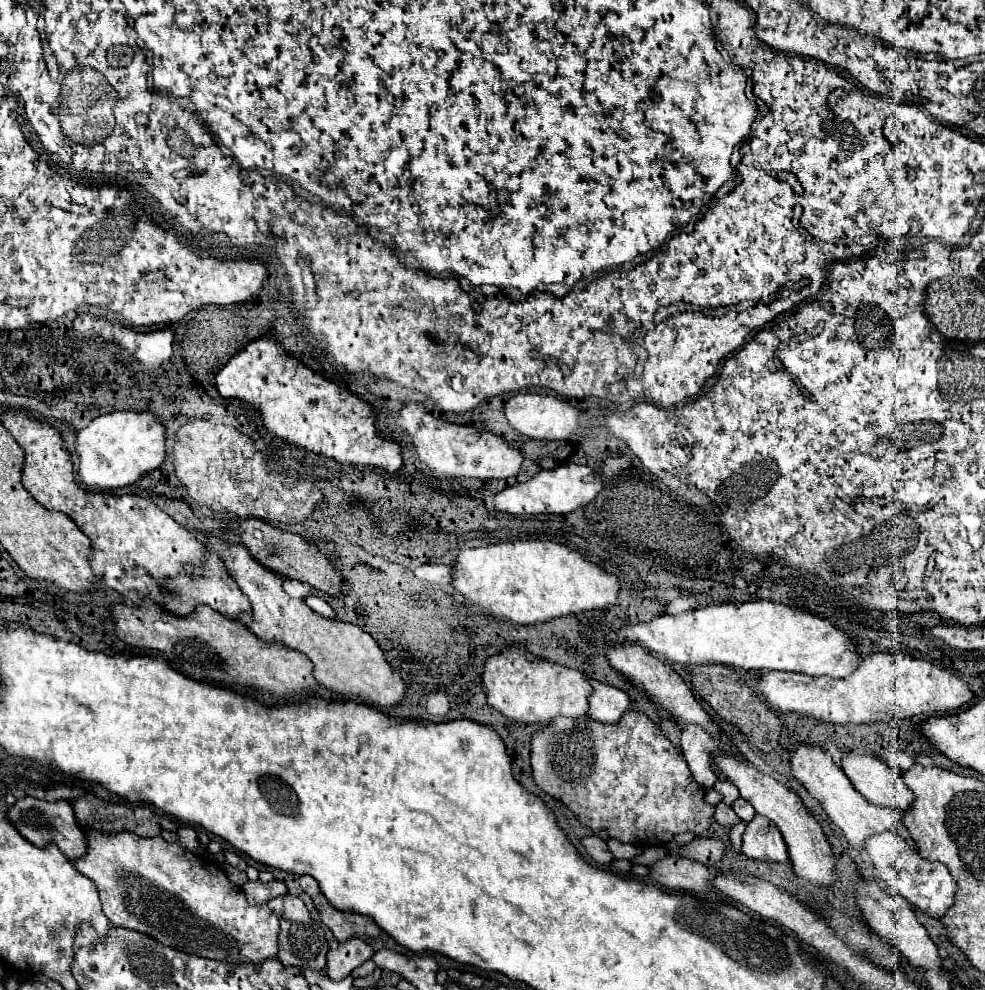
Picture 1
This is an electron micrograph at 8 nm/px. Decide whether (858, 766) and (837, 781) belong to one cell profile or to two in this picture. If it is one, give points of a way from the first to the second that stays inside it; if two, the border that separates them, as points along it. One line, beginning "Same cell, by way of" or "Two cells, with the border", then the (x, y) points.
Two cells, with the border (842, 767), (853, 787), (869, 803), (879, 807), (895, 808), (902, 816)

